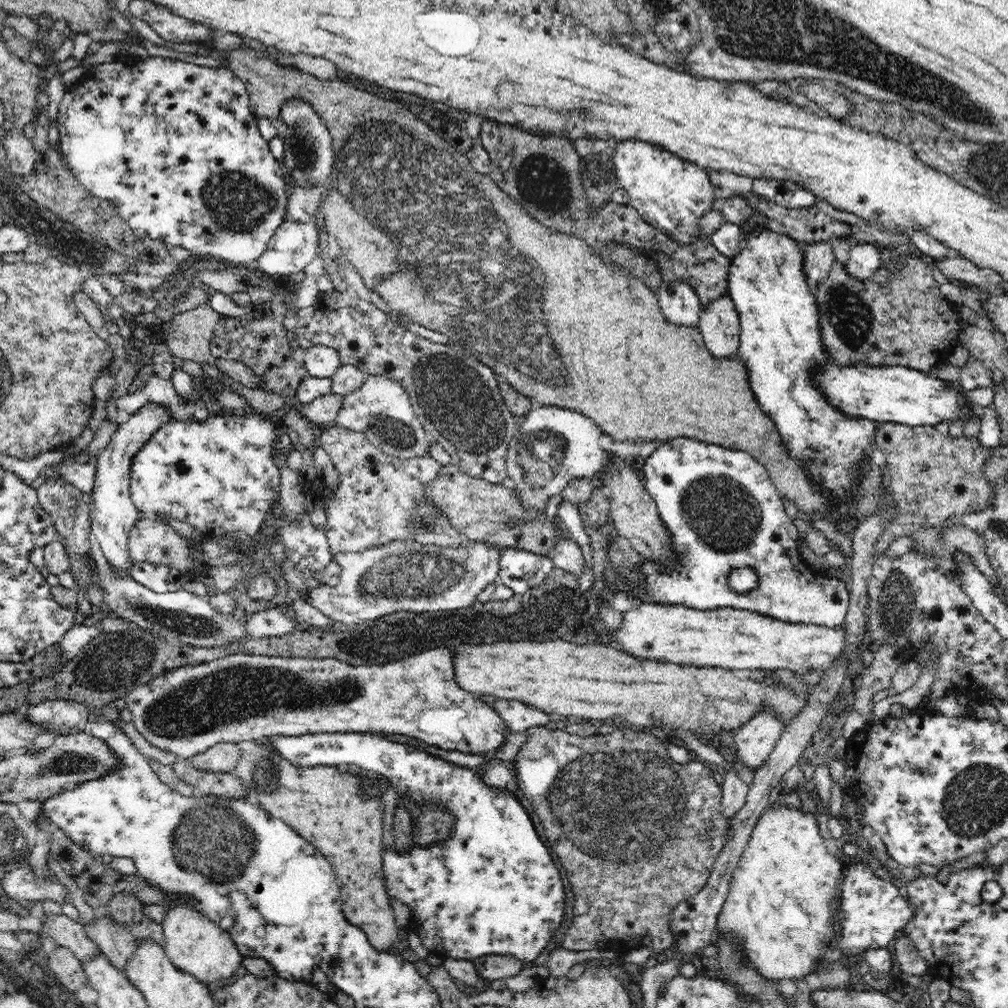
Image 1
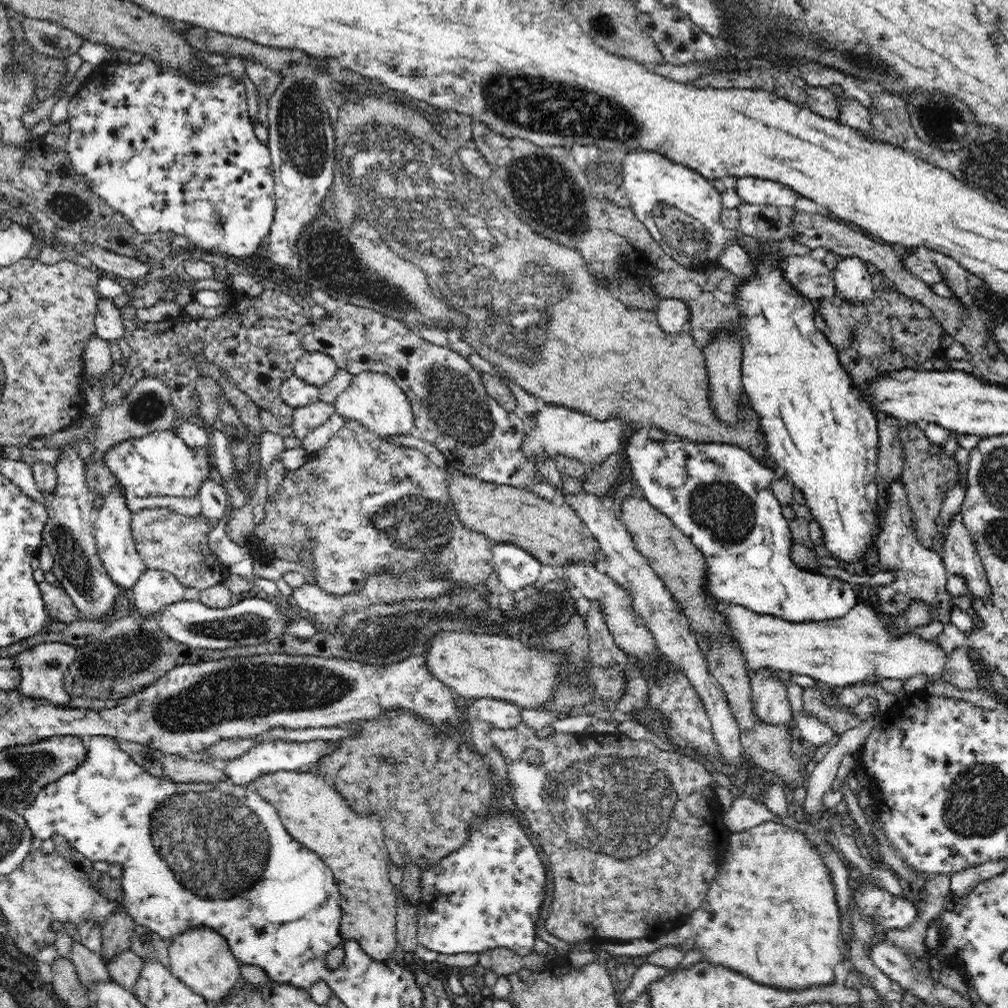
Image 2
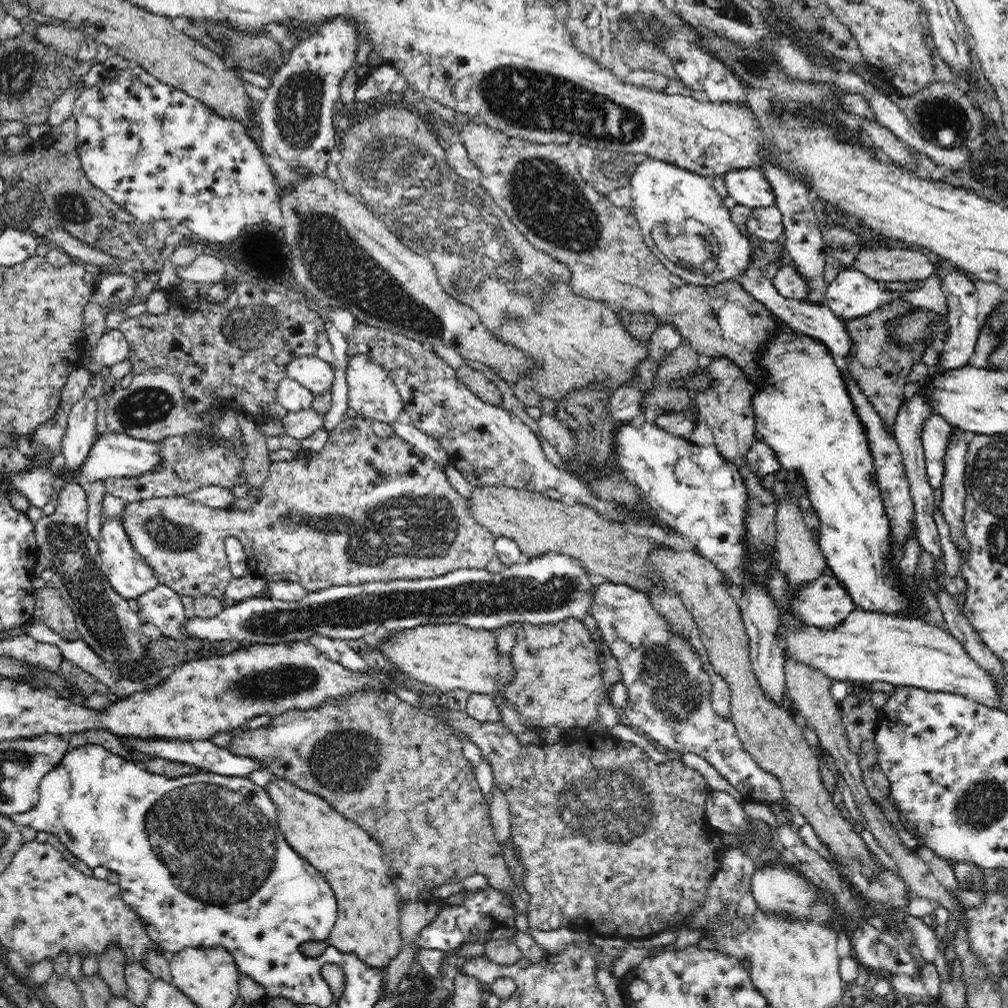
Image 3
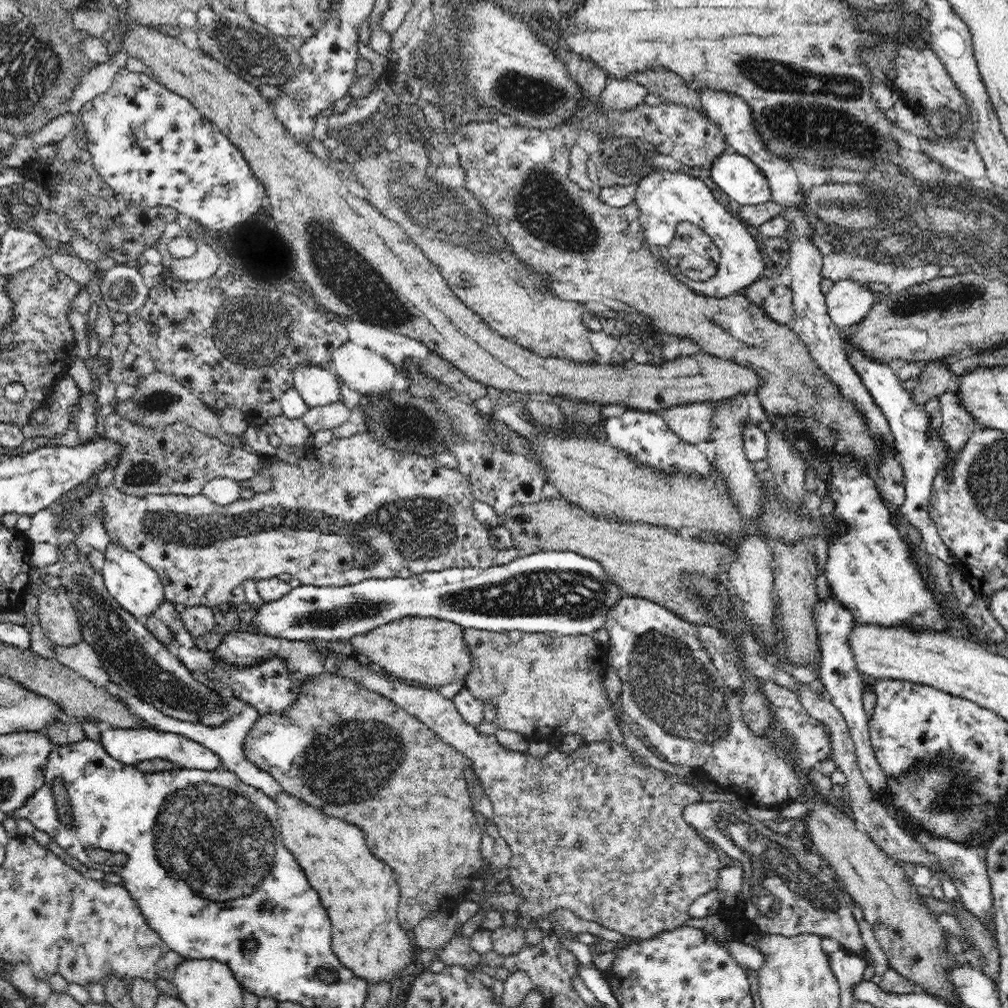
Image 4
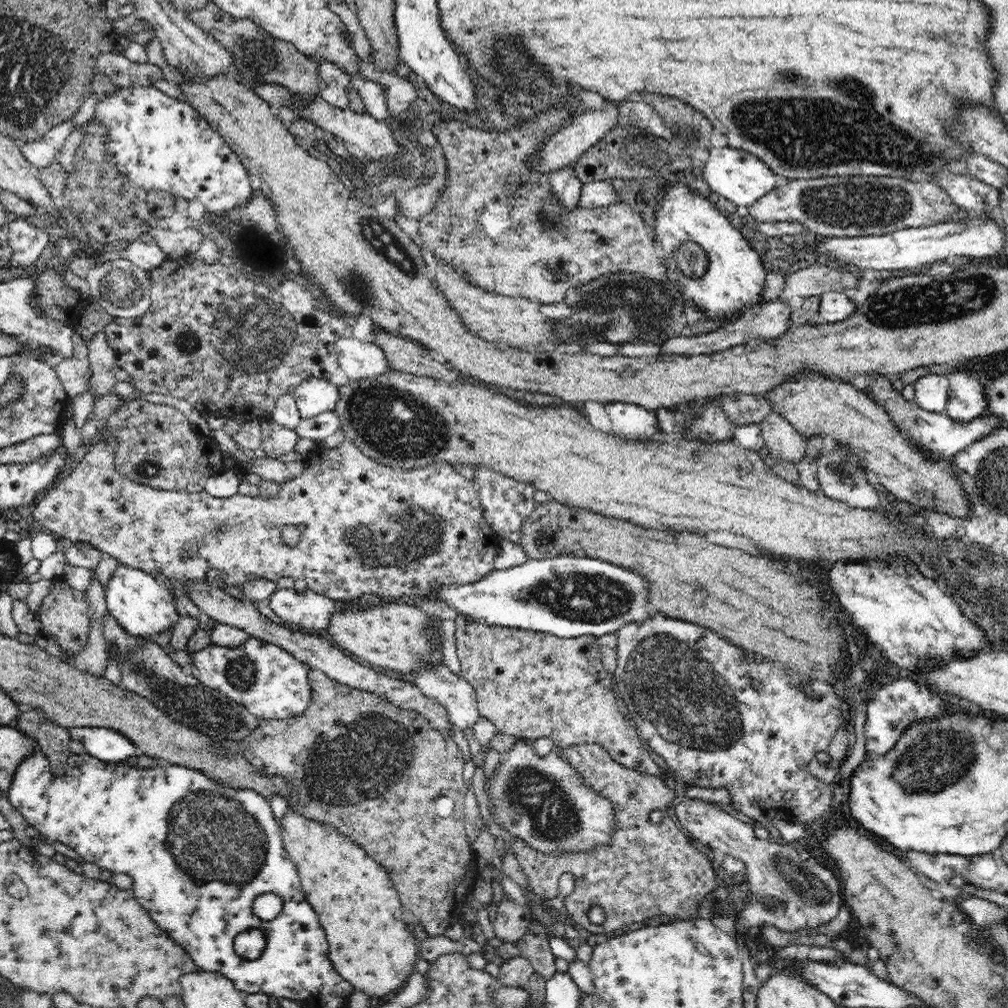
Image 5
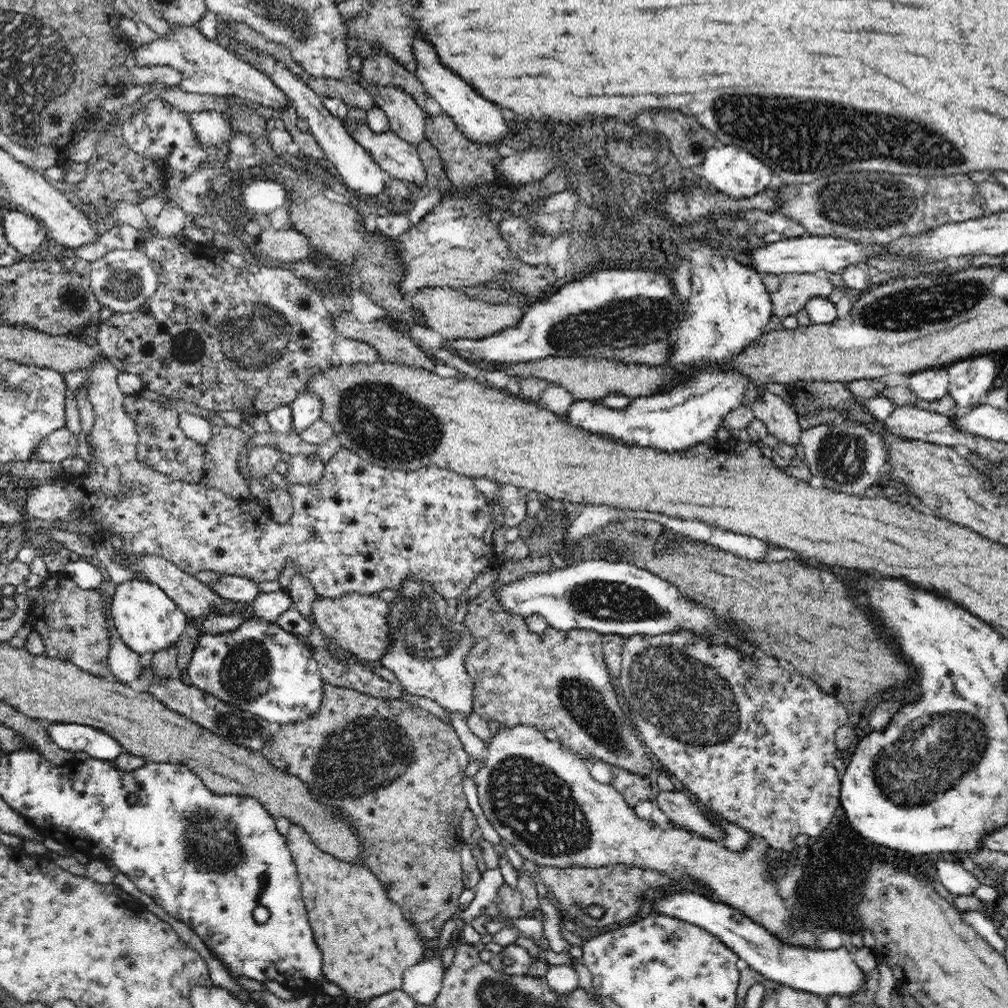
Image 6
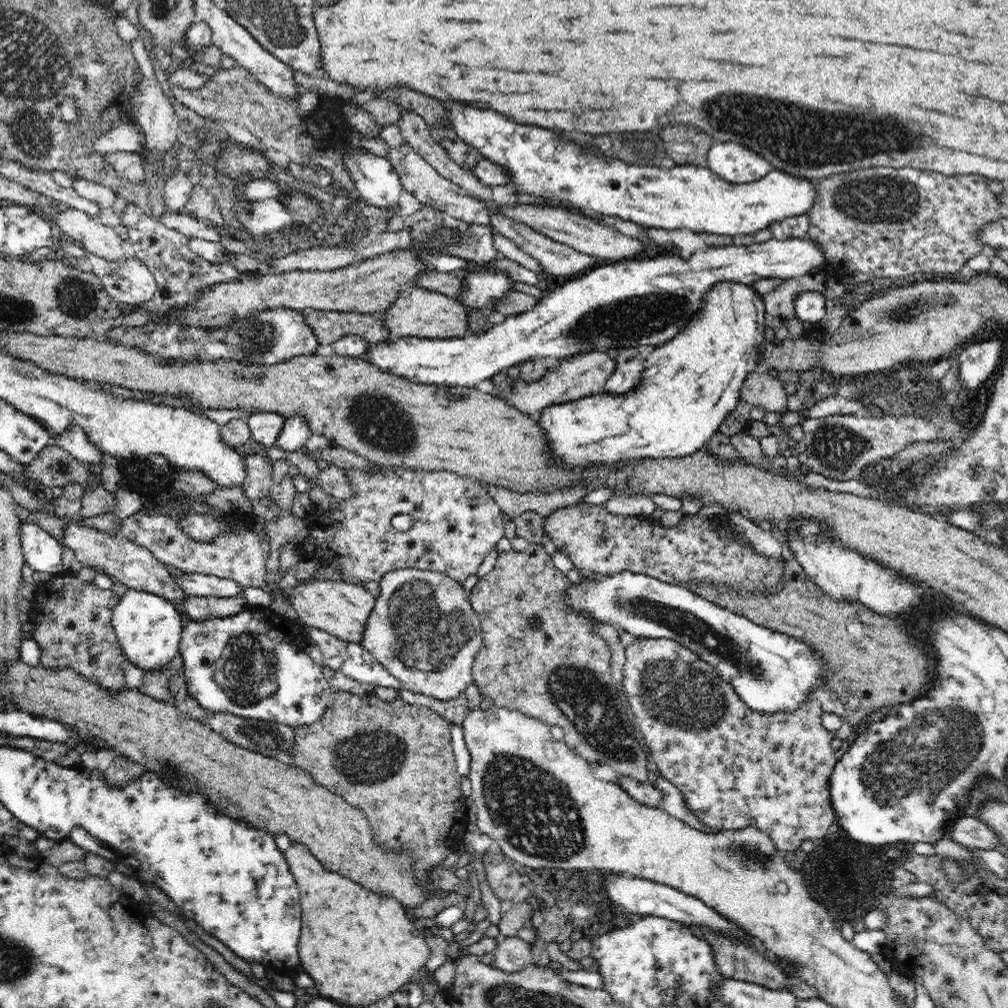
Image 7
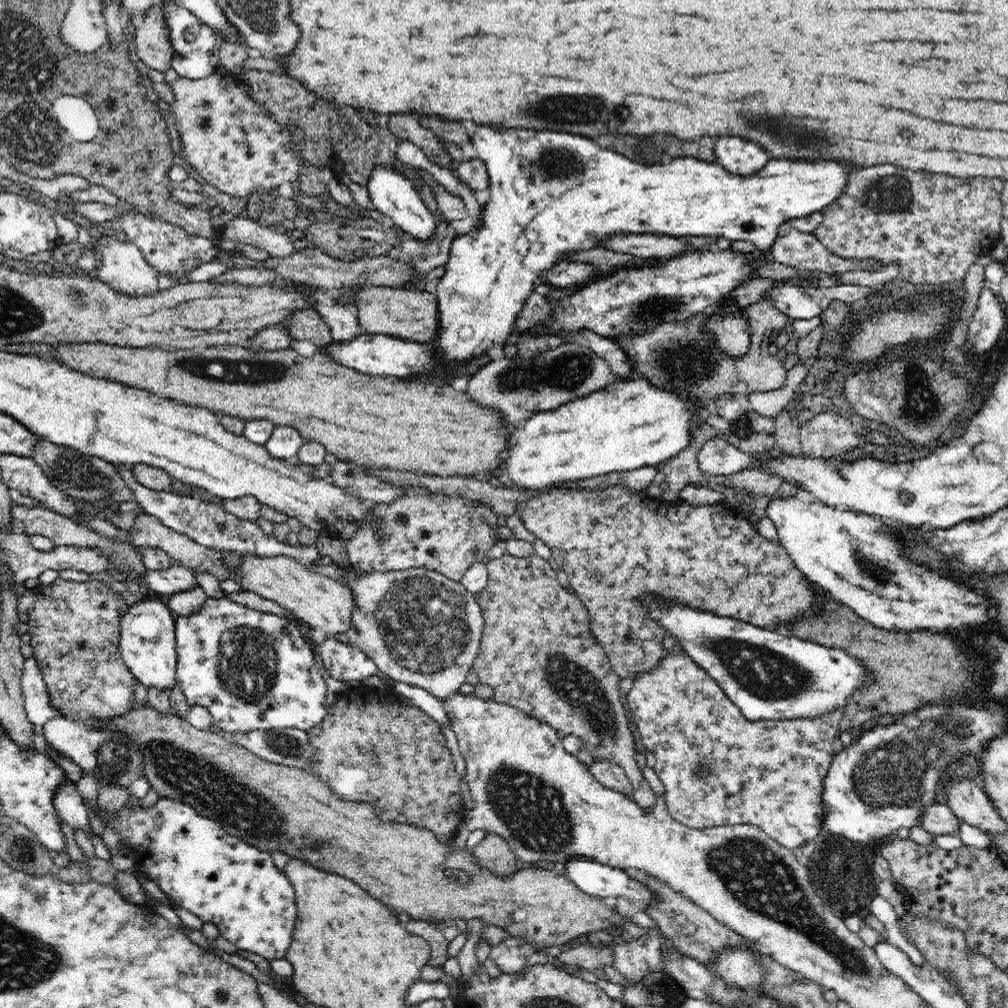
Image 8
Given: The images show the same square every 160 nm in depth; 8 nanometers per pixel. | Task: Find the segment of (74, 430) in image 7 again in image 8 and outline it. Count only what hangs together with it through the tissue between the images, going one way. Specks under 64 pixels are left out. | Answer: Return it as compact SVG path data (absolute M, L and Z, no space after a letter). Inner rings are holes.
M115 466L117 471L122 473L128 487L134 491L134 498L137 508L143 508L146 514L155 516L164 526L184 533L190 539L196 541L199 545L205 546L214 551L226 550L242 554L254 553L260 557L286 555L295 558L305 565L313 565L317 558L317 549L315 546L298 547L280 542L273 534L264 534L262 529L252 521L242 520L234 516L231 512L224 510L220 505L215 505L198 498L197 496L178 495L170 491L155 491L142 486L124 466Z

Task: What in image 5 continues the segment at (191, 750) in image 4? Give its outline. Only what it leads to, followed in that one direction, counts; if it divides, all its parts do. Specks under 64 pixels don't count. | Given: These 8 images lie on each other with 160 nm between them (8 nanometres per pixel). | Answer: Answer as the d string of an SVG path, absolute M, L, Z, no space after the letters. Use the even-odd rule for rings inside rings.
M77 727L70 731L71 739L81 742L88 754L107 763L120 763L140 754L129 738L112 729Z

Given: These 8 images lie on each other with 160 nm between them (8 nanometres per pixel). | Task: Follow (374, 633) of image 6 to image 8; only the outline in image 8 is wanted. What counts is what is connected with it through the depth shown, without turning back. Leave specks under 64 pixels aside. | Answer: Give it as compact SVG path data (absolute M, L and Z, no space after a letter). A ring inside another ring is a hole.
M254 553L244 554L244 562L242 562L242 568L240 568L240 574L236 576L235 581L240 583L243 590L248 592L255 592L259 594L263 599L274 601L278 603L284 609L292 612L296 619L309 624L311 627L320 627L327 632L327 634L338 634L341 632L347 632L352 626L352 614L359 608L359 600L354 595L354 591L350 586L346 586L333 578L318 574L312 568L295 558L290 558L286 555L276 555L260 557Z

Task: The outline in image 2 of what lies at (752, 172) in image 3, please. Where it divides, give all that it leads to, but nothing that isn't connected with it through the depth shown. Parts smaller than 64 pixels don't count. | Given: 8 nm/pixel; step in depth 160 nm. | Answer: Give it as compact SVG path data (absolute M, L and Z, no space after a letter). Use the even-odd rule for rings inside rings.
M737 177L735 191L748 204L787 207L792 210L800 195L785 184L756 177Z

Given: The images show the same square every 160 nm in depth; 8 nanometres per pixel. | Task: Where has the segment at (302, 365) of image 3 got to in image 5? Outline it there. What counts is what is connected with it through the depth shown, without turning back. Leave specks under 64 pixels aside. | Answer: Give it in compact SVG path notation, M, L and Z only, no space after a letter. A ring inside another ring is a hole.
M310 378L302 382L293 395L301 418L312 418L333 410L340 400L338 387L334 379Z

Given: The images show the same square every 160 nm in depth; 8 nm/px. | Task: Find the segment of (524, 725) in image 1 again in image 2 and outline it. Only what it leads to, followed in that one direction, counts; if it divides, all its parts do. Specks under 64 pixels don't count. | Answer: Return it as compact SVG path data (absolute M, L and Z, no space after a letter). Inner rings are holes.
M495 698L473 699L470 702L475 717L499 729L514 729L521 722L518 706Z

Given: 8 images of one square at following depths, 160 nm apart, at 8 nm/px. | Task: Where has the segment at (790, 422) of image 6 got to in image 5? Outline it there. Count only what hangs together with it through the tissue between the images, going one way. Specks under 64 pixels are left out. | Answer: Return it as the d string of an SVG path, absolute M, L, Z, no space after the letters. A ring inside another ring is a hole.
M776 412L759 423L770 457L786 460L795 466L806 456L806 440L796 429Z

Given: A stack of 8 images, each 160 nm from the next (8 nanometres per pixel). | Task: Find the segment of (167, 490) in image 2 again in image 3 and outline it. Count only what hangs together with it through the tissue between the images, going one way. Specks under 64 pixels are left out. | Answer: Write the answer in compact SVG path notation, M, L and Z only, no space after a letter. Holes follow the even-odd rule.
M108 433L102 436L102 438L96 439L92 448L89 450L89 456L84 463L83 472L76 476L78 483L84 487L82 483L88 484L90 482L104 482L108 478L116 477L140 477L146 476L148 473L158 473L165 464L165 458L162 453L162 443L159 440L149 440L142 438L132 438L124 433Z

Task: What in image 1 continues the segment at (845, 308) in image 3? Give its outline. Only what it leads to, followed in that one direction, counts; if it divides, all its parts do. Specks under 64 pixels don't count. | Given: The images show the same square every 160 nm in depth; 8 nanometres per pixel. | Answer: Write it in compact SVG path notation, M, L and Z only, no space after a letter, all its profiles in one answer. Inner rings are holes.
M858 242L849 250L847 270L856 278L870 278L881 264L882 252L877 243Z

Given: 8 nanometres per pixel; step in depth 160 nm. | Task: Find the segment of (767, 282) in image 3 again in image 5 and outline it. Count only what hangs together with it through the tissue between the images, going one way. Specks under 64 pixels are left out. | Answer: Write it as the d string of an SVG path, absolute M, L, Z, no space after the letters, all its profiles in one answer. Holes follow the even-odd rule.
M864 374L867 381L865 390L872 399L876 399L876 404L880 405L894 421L894 425L908 437L910 443L918 445L925 456L933 460L944 460L951 462L958 451L961 451L982 435L989 434L990 431L996 430L997 427L1003 426L1000 420L987 412L969 420L968 422L958 422L950 420L945 413L933 413L920 408L915 401L906 401L903 392L896 392L893 386L893 377L886 374Z

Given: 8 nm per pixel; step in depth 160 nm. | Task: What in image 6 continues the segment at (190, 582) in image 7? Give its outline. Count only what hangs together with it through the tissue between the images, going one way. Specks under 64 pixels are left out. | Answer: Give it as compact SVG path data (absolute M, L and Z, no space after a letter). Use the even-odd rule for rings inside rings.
M222 575L216 583L209 584L209 588L222 599L244 604L250 604L261 593L255 582L232 575Z

